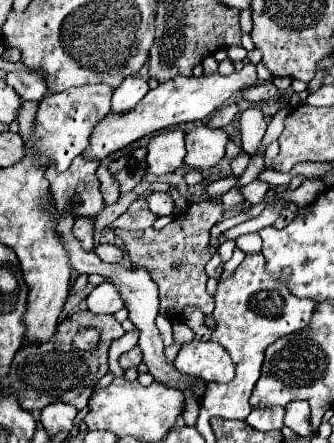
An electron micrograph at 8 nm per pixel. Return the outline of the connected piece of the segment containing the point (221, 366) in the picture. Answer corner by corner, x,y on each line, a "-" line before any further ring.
193,340
181,346
175,368
183,374
203,378
205,382
231,382
235,376
235,364
227,350
211,340

